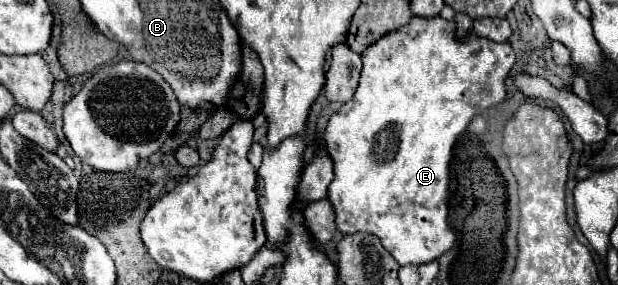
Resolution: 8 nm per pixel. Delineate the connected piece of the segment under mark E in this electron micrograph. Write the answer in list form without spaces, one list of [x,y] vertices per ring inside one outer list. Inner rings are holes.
[[[440,16],[432,18],[432,20],[422,20],[422,18],[412,18],[410,24],[386,34],[384,38],[380,38],[378,42],[374,42],[374,46],[368,46],[362,52],[362,60],[364,60],[364,68],[362,68],[362,76],[360,76],[360,84],[354,92],[354,98],[346,104],[342,104],[342,108],[338,112],[334,112],[328,120],[326,132],[324,132],[324,140],[326,140],[326,152],[334,162],[334,180],[328,186],[328,200],[334,208],[336,214],[336,228],[342,234],[352,234],[352,232],[370,232],[374,236],[380,238],[382,246],[396,258],[396,262],[400,266],[406,264],[426,264],[432,262],[436,258],[440,258],[446,250],[450,250],[450,246],[454,246],[454,234],[448,228],[448,172],[450,172],[450,160],[452,160],[452,146],[456,144],[458,136],[466,130],[468,122],[484,112],[486,108],[502,102],[506,98],[506,78],[514,66],[514,50],[508,42],[498,44],[492,40],[482,40],[478,38],[474,32],[470,36],[466,36],[464,40],[456,40],[456,22],[454,20],[442,20]]]

